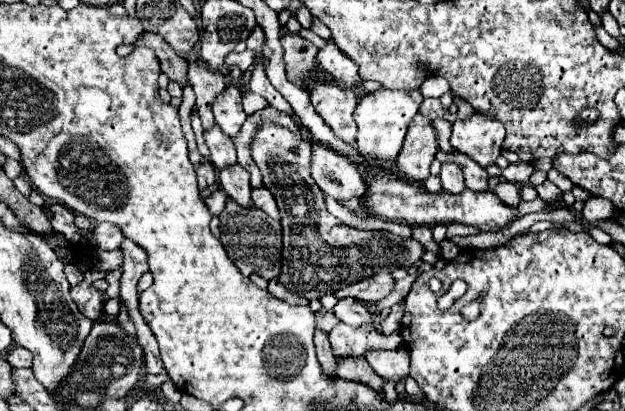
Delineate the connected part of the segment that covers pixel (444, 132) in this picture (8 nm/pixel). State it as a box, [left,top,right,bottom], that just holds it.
[433,119,453,153]

